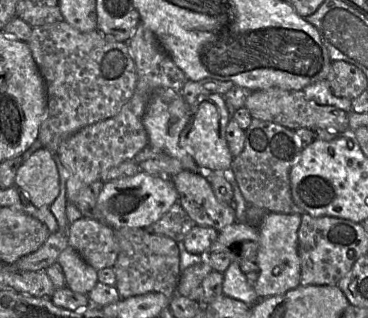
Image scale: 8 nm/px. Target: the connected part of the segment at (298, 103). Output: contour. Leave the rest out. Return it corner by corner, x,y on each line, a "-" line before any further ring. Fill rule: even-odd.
270,88
265,90
248,91
244,107
251,118
273,122
295,131
299,128
324,128
340,134
350,133
349,113
330,105
319,105
308,100
302,90
285,90

